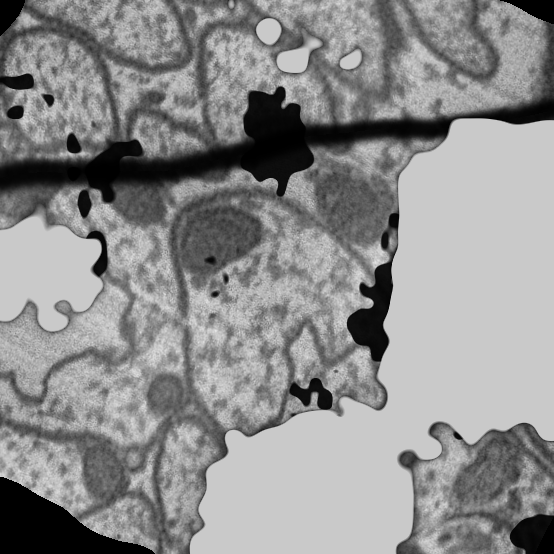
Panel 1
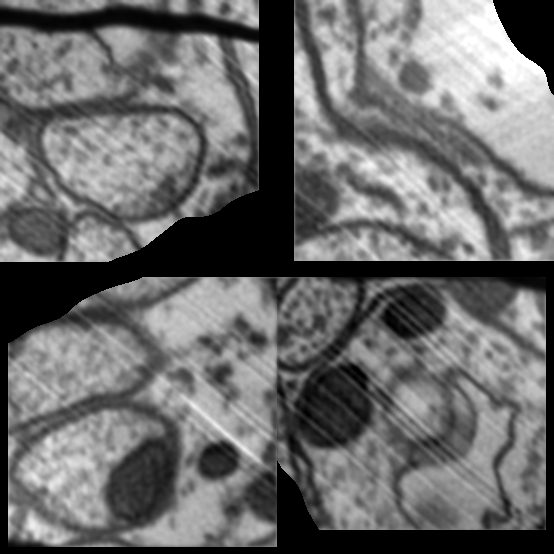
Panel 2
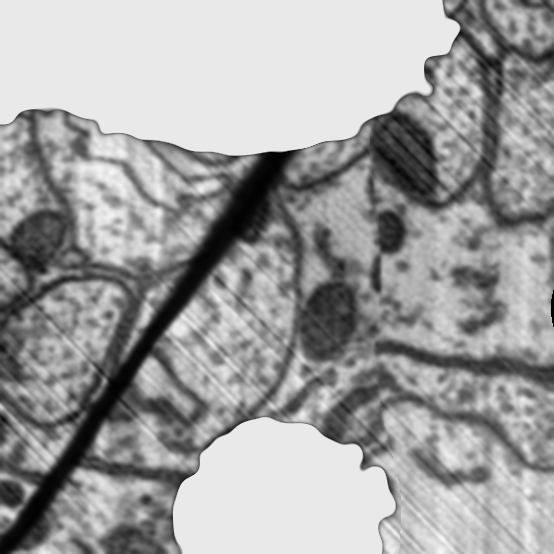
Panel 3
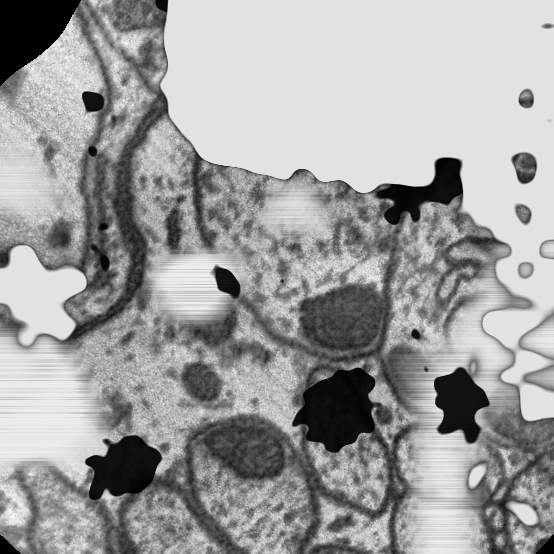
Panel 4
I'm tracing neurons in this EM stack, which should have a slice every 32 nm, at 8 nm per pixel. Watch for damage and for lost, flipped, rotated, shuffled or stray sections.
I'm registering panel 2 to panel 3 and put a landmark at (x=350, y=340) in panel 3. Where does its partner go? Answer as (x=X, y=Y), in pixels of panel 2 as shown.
(x=300, y=172)

